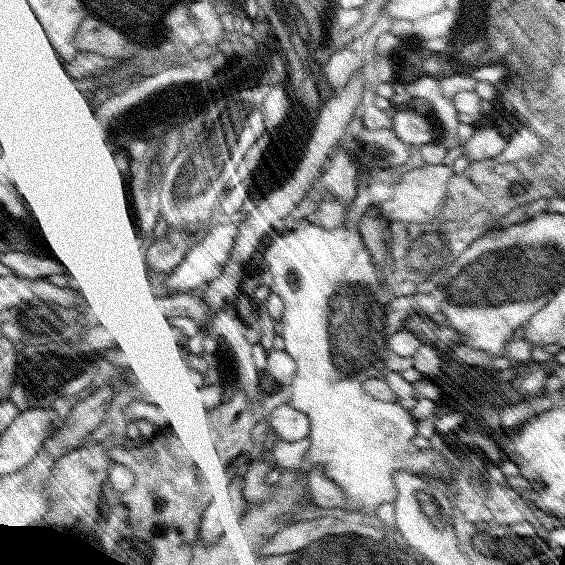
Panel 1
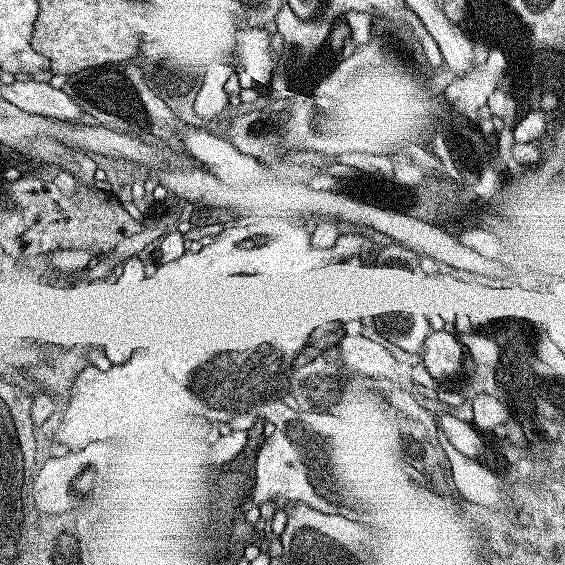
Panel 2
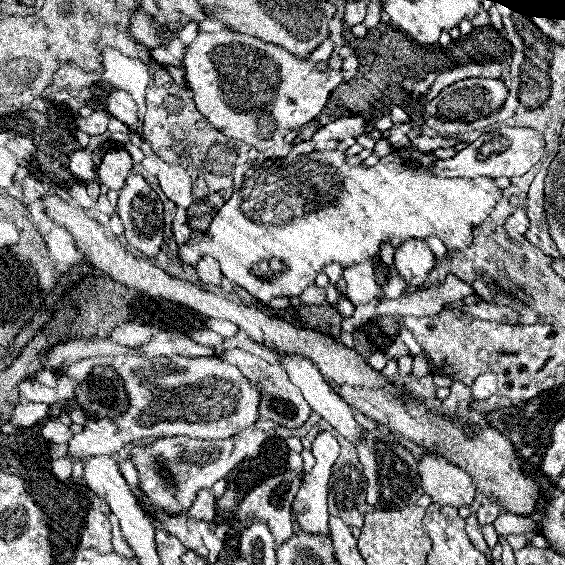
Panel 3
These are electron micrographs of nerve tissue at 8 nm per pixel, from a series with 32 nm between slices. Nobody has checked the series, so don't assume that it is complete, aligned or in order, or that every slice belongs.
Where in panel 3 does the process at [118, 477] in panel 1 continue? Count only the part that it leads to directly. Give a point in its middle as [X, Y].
[484, 384]

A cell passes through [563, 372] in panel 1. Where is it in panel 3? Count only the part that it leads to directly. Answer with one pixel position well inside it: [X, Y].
[354, 11]

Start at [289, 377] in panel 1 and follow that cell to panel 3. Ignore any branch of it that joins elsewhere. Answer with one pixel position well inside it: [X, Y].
[359, 282]

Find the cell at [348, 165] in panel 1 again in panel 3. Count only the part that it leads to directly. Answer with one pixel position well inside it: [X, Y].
[287, 210]

